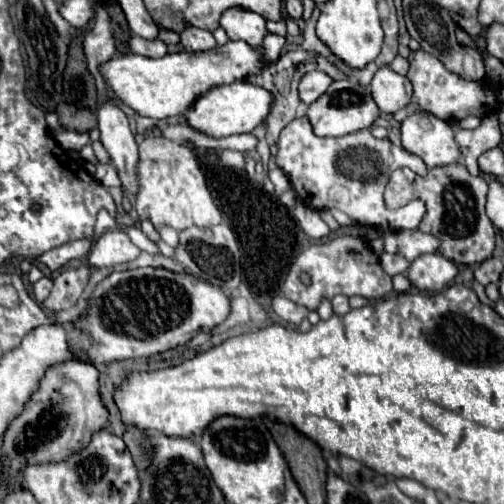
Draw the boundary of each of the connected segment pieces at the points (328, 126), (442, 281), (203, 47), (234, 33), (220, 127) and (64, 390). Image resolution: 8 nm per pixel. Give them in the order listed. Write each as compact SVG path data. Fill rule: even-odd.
M351 80L333 82L329 90L323 96L319 96L319 100L315 100L307 110L307 118L317 136L345 136L363 130L369 128L377 116L379 116L379 108L373 102L369 90L359 82L351 82Z
M423 254L411 262L407 278L411 284L425 292L443 290L457 274L457 266L441 254Z
M185 28L181 34L181 46L185 52L207 52L211 48L217 48L217 42L209 30Z
M229 8L223 12L221 28L227 32L229 40L243 40L253 48L261 48L267 34L265 18L241 8Z
M239 80L225 86L215 86L203 96L199 96L185 112L185 118L191 128L211 138L227 138L233 134L251 132L255 126L259 126L267 118L271 104L273 104L273 96L267 90L253 86L247 80Z
M69 360L49 368L39 390L25 404L21 416L13 418L3 436L3 458L7 474L15 476L25 464L65 460L71 452L89 444L93 432L101 430L107 410L99 398L99 372L93 364Z

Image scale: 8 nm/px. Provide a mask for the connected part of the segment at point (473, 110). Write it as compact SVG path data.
M425 50L411 52L409 64L411 64L411 68L407 72L407 78L413 84L413 98L411 98L407 108L403 108L395 114L397 122L403 122L407 116L411 116L415 112L429 112L435 118L445 120L445 122L463 120L467 116L479 116L481 118L487 112L493 112L497 108L495 88L489 88L481 82L467 82L467 80L459 78L457 74L449 72L437 58L433 58Z

